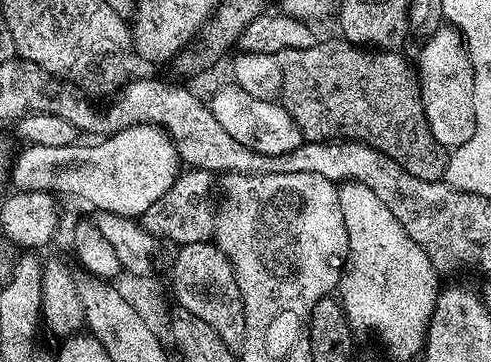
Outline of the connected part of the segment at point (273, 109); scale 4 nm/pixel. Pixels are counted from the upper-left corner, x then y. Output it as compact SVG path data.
M228 82L224 88L217 89L209 99L209 107L225 134L229 134L229 138L233 138L238 147L248 148L256 157L284 156L305 142L297 122L293 122L282 103L253 98L253 94L245 94L245 90L241 90L234 82Z

